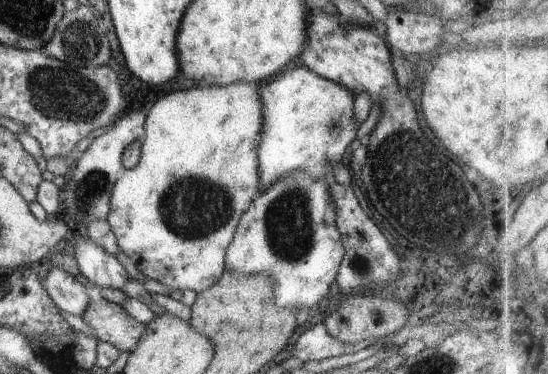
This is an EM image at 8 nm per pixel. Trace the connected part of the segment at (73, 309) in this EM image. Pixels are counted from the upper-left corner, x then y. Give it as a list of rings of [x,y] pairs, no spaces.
[[[55,265],[55,269],[48,273],[48,277],[42,281],[41,285],[46,289],[46,293],[50,295],[58,310],[63,310],[68,315],[84,317],[84,311],[91,302],[86,289],[61,266]]]

